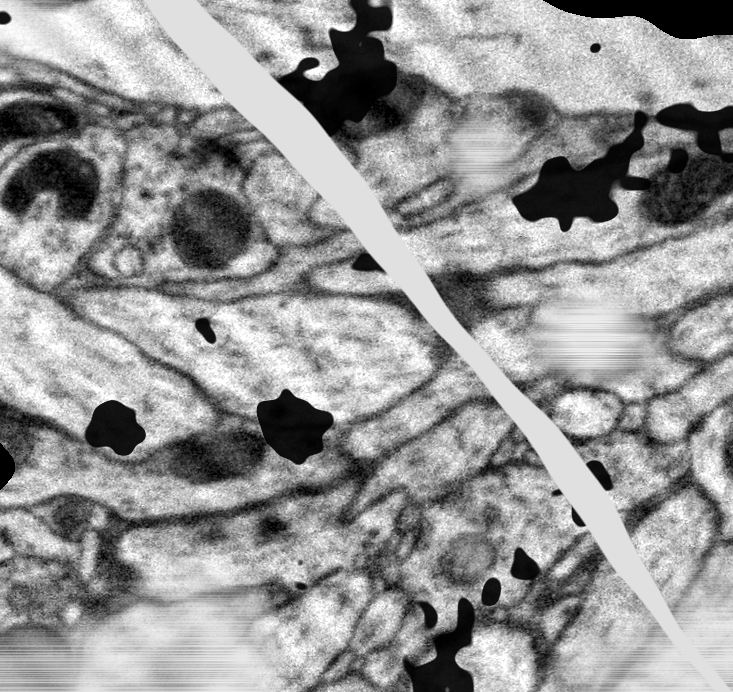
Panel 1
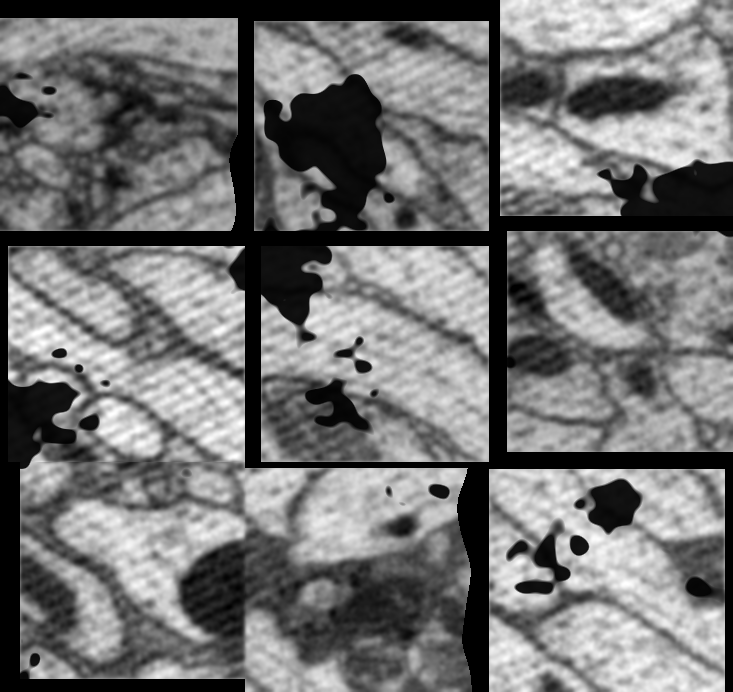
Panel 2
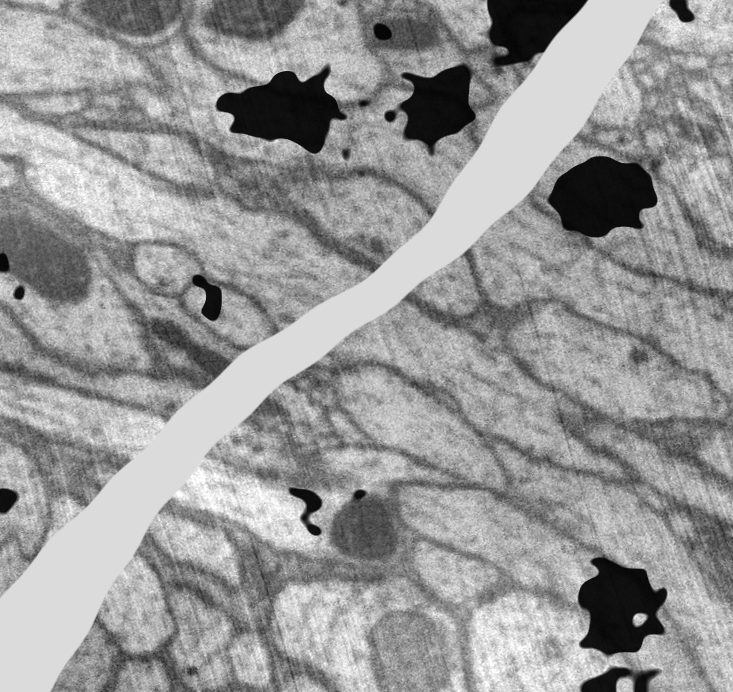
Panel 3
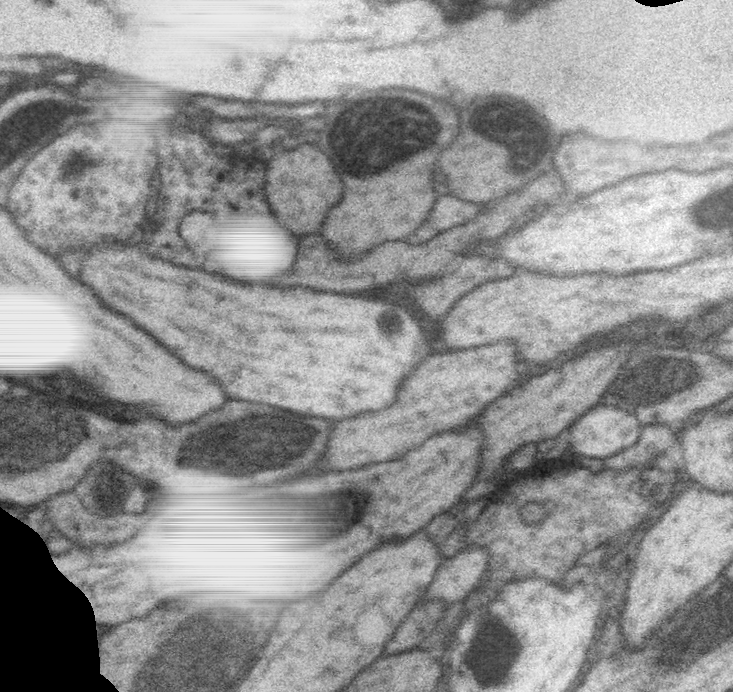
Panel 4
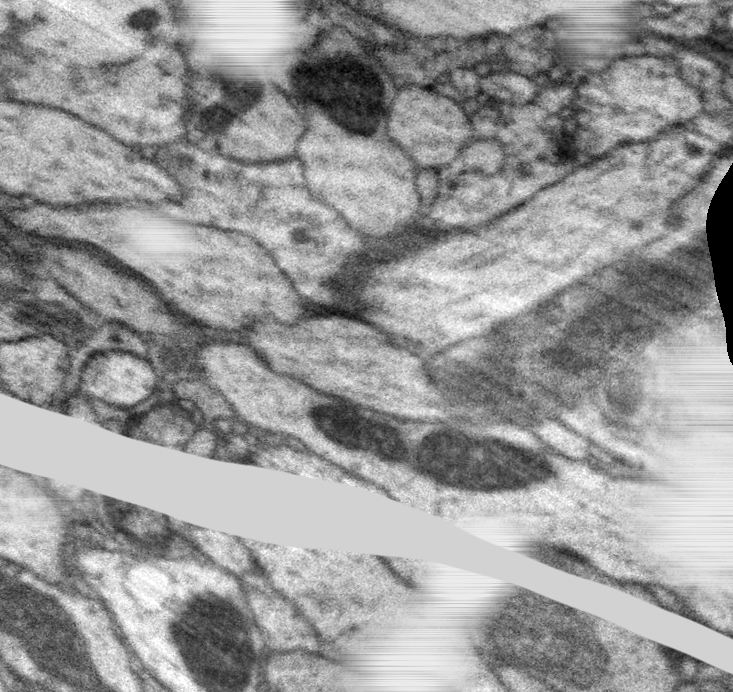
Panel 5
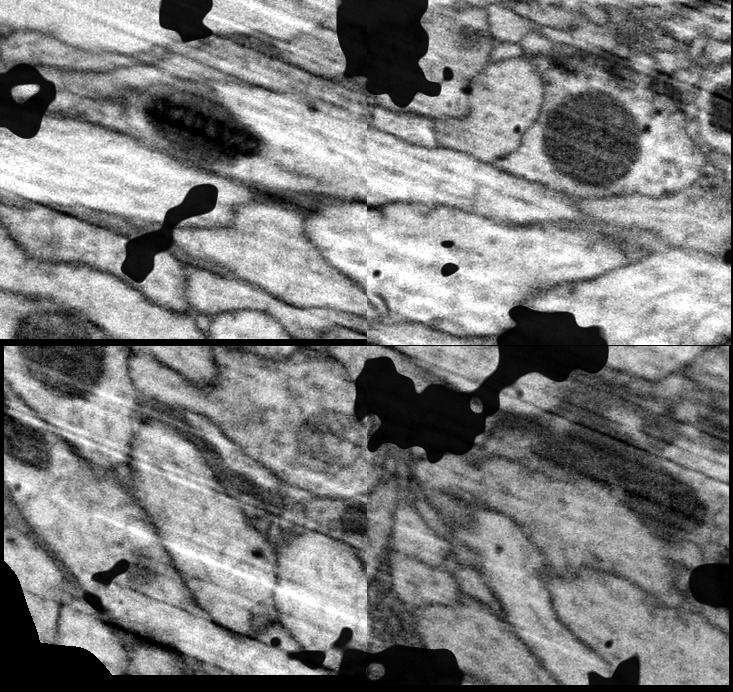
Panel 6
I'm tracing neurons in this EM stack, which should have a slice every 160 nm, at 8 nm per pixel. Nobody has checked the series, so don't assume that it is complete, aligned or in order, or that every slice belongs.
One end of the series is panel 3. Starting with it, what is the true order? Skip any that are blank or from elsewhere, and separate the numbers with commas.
3, 2, 5, 4, 1, 6

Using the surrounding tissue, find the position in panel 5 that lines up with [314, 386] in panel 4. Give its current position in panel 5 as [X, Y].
[411, 327]

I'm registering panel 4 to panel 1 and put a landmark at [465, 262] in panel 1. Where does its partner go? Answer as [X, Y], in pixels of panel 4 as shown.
[481, 280]

